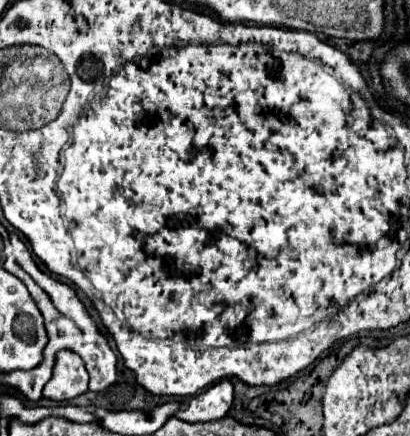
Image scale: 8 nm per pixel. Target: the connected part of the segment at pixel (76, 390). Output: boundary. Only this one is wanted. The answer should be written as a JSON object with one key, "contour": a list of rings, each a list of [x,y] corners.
{"contour":[[[60,351],[52,379],[44,387],[44,397],[52,401],[70,401],[88,391],[88,373],[80,357],[72,351]]]}

